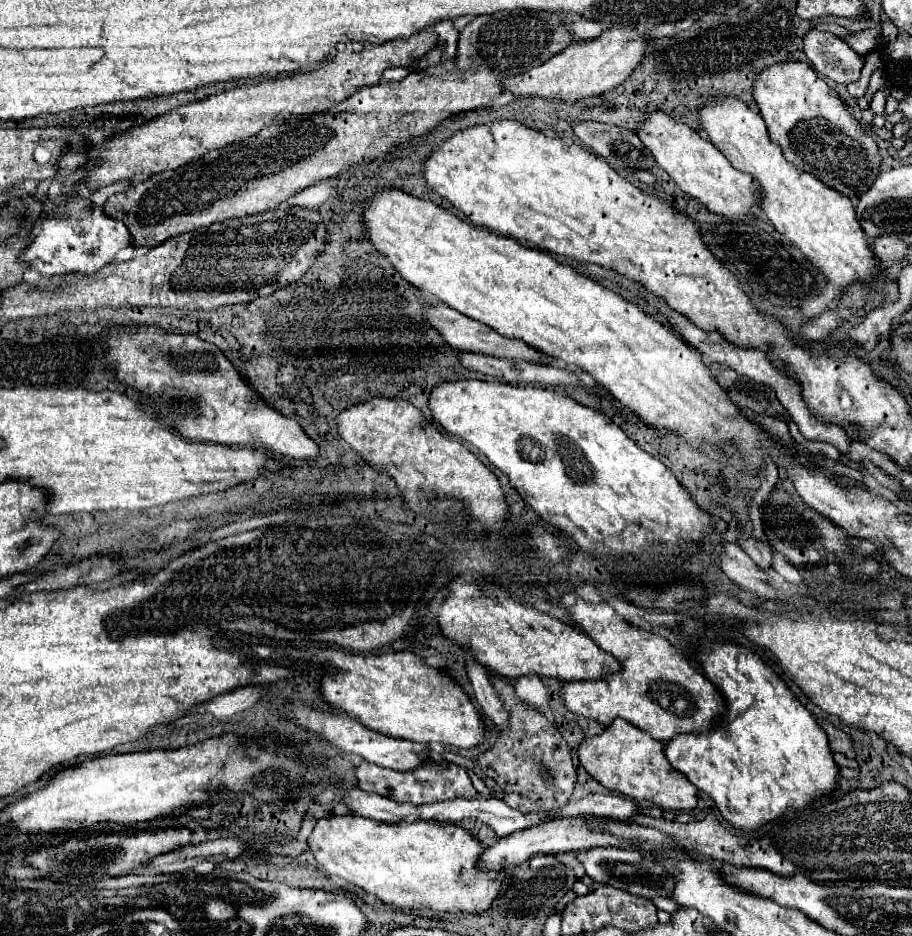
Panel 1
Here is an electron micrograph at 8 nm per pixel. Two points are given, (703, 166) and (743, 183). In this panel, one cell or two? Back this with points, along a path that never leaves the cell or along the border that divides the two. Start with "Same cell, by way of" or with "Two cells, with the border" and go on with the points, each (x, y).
Same cell, by way of (725, 165), (735, 174), (742, 181)

